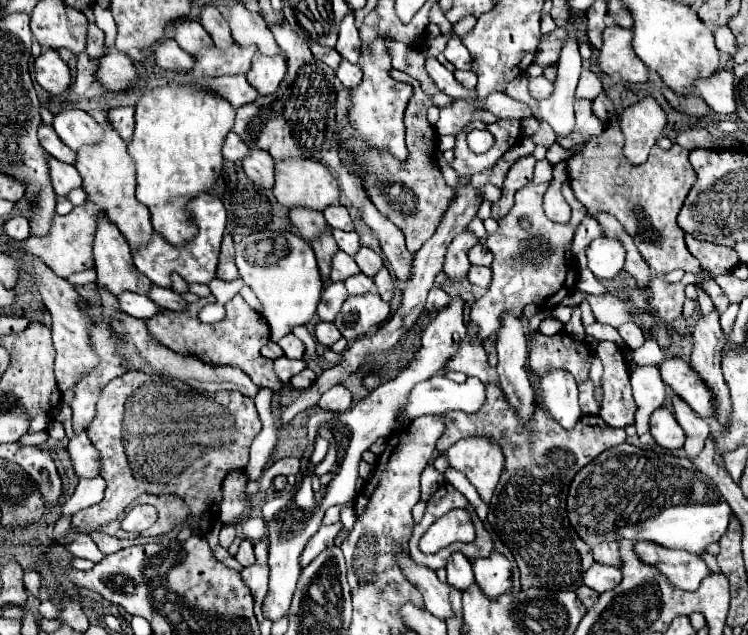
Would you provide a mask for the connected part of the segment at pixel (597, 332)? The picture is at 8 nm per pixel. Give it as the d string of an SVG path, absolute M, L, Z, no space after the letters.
M595 322L593 326L587 326L585 328L585 334L597 338L597 340L611 340L615 342L617 346L621 346L621 336L617 334L617 330L609 324L601 324L601 322Z

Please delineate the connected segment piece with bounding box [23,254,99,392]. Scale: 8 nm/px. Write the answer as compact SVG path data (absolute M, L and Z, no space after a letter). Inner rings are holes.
M27 254L23 258L23 268L35 280L35 284L39 288L39 294L41 294L45 306L51 312L51 318L53 318L53 344L55 344L55 350L57 350L55 376L57 376L59 390L65 392L99 362L95 352L91 350L91 342L89 342L91 322L89 322L87 316L81 316L81 312L77 308L79 294L75 292L75 288L65 278L59 278L51 268L47 268L47 264L43 260L37 260L37 256Z

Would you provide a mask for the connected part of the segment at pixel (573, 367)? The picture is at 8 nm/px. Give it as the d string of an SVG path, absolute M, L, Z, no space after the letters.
M535 332L529 350L531 370L535 374L543 374L547 368L563 368L571 372L577 382L583 382L587 380L591 368L591 356L573 356L573 354L575 342L569 336L563 334L543 336L541 332Z

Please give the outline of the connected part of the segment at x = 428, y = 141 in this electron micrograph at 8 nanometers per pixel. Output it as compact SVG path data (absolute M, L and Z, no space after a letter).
M391 70L391 78L399 80L399 82L407 82L413 86L413 96L409 100L407 112L405 112L405 128L407 128L407 150L409 150L409 158L407 162L399 162L395 160L391 154L387 152L371 152L363 142L355 140L351 136L351 130L345 124L345 108L349 108L349 96L347 92L341 92L337 96L337 124L341 128L341 164L353 168L355 172L359 172L365 180L365 188L369 192L369 198L373 200L373 204L377 206L377 210L381 214L385 214L403 234L407 240L407 250L411 254L417 254L417 250L435 234L435 228L441 222L441 216L445 214L447 206L451 204L451 198L455 196L455 188L449 186L443 180L441 170L435 164L435 150L437 150L437 132L435 128L429 124L427 120L427 108L436 104L438 107L449 106L453 102L453 98L447 96L439 89L432 98L423 92L421 82L411 78L409 74L401 72L401 70Z

